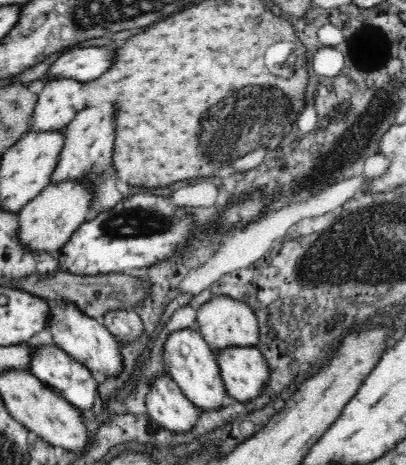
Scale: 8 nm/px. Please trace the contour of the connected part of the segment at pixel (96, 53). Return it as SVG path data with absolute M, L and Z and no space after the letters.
M84 47L73 48L51 64L47 73L42 78L44 81L49 79L74 79L75 81L91 81L101 77L107 67L113 61L111 49L103 47Z

